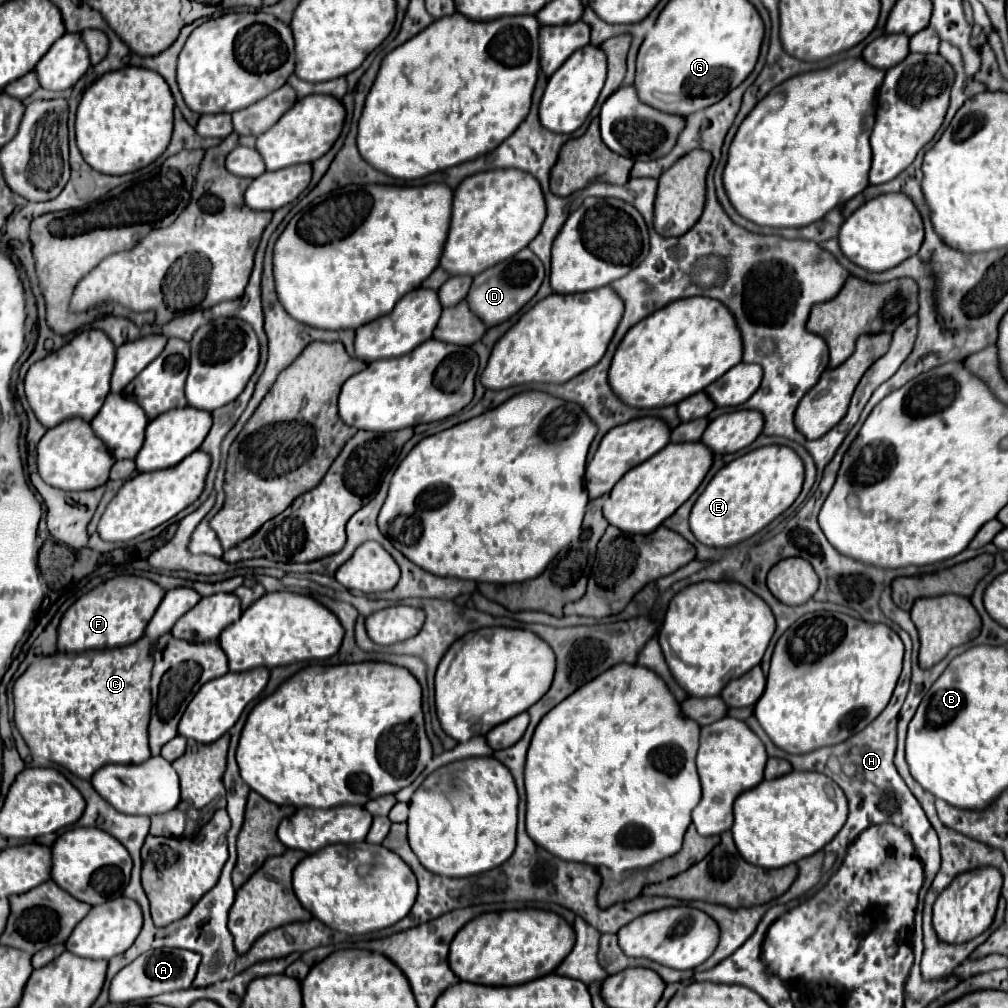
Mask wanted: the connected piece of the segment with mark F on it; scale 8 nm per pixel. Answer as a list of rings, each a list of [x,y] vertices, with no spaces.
[[[116,576],[82,598],[78,598],[62,616],[58,626],[58,650],[82,652],[88,648],[114,648],[128,646],[144,636],[144,628],[154,616],[164,590],[140,576]]]

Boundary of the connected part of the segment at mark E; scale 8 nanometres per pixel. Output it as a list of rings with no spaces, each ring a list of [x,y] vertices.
[[[762,446],[726,464],[698,496],[690,512],[690,530],[710,548],[730,548],[768,526],[800,494],[804,464],[788,446]]]

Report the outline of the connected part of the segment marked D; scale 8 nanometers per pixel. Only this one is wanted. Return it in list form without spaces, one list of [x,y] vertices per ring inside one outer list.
[[[524,248],[516,256],[474,276],[466,302],[468,302],[470,312],[474,312],[490,328],[490,326],[496,326],[496,324],[508,320],[510,316],[514,316],[538,292],[542,280],[544,280],[542,262],[538,260],[538,256],[534,252]]]

